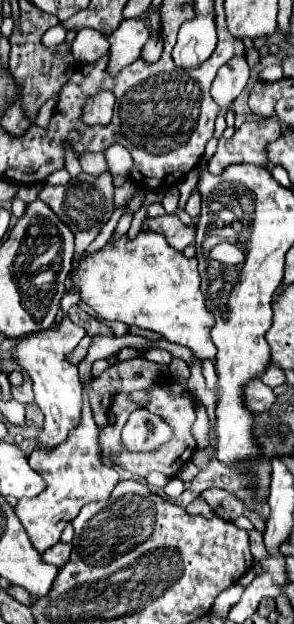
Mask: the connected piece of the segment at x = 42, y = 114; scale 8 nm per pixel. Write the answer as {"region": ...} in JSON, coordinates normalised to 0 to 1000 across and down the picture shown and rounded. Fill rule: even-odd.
{"region":[[[184,154],[177,160],[163,160],[163,163],[136,173],[136,179],[129,179],[129,186],[122,186],[122,199],[129,199],[129,202],[143,202],[143,205],[163,202],[163,196],[170,196],[170,189],[177,189],[177,183],[184,183],[190,163],[197,163],[197,154]]]}

